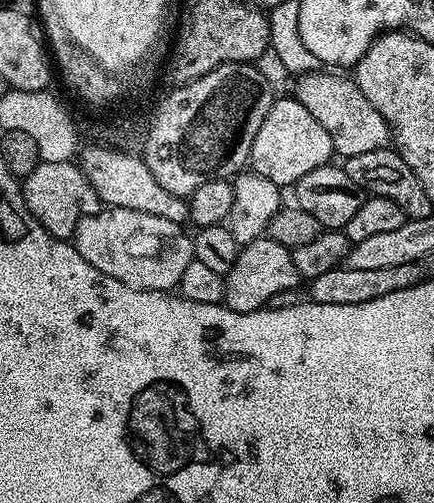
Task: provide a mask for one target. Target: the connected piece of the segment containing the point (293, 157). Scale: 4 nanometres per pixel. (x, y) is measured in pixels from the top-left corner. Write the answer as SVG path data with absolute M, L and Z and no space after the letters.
M287 95L280 96L269 107L269 115L265 115L257 139L253 139L249 165L257 175L265 175L265 179L275 185L291 187L301 175L309 175L309 171L328 164L332 157L331 140L325 127L321 127L321 123L317 123L294 96Z

